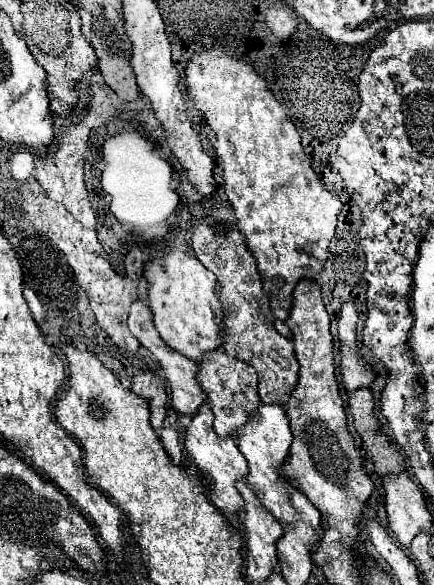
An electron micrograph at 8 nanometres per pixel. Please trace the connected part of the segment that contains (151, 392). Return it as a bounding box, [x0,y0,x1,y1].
[131,372,167,428]

